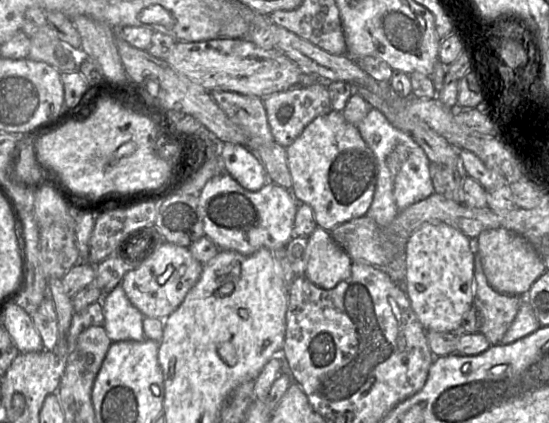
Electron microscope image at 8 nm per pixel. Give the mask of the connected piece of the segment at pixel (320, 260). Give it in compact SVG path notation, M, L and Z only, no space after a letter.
M317 227L308 237L304 275L316 286L329 290L350 275L353 261L333 240L329 231Z

